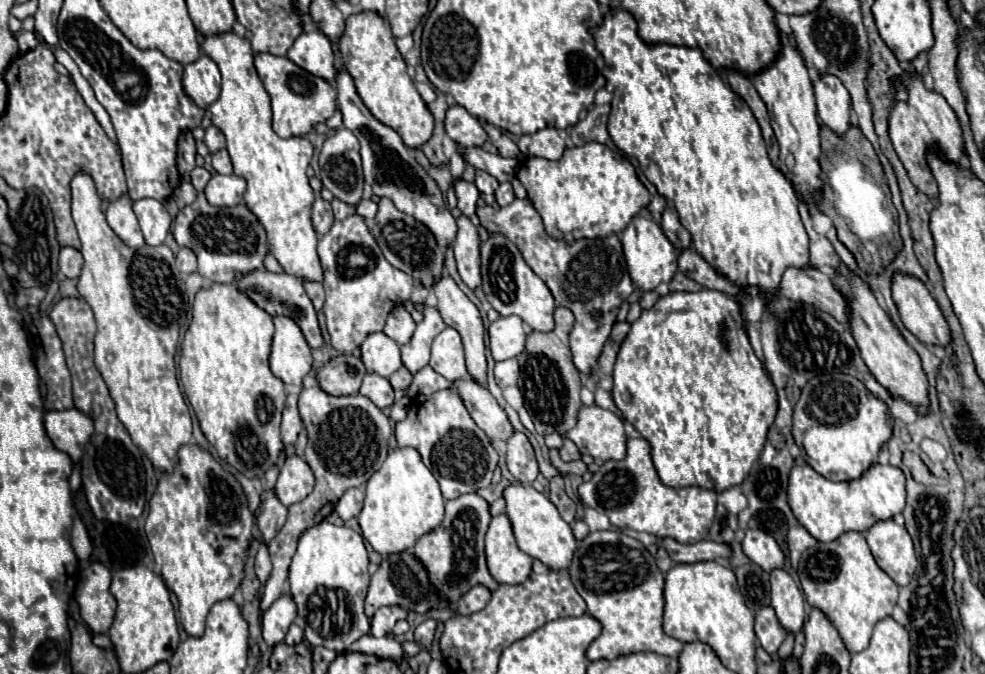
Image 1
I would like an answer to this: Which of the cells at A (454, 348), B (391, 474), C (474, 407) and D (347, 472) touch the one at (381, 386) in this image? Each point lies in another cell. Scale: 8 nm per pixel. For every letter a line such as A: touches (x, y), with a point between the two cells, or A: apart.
A: apart
B: apart
C: apart
D: touches (372, 402)

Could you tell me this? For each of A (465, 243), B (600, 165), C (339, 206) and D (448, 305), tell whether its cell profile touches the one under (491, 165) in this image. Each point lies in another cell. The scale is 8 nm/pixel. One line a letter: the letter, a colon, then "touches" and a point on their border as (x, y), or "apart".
A: apart
B: touches (517, 168)
C: apart
D: apart

